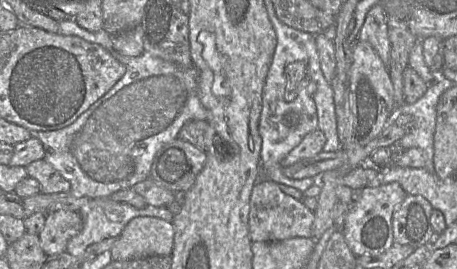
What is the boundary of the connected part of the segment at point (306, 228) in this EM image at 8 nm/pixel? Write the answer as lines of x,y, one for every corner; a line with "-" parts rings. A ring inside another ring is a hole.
260,178
250,197
249,235
252,242
276,242
295,237
312,238
314,212
302,201
281,191
279,185
267,178

